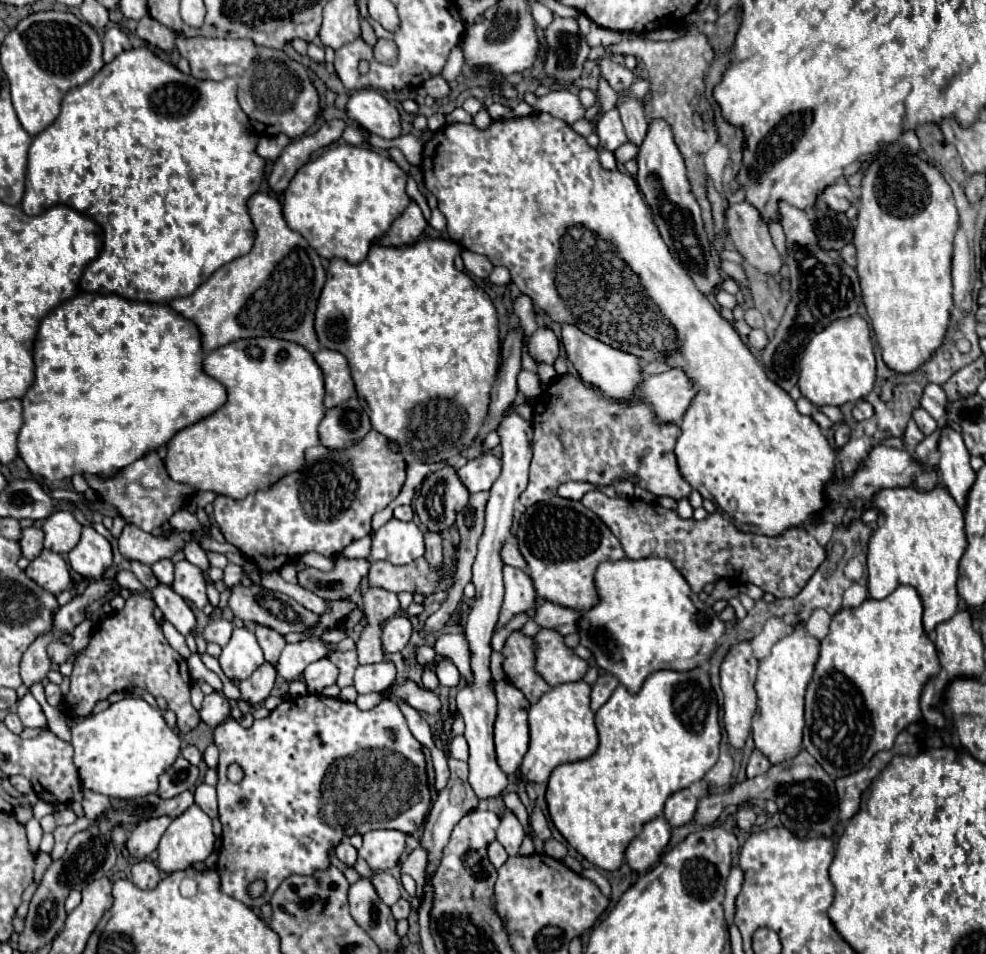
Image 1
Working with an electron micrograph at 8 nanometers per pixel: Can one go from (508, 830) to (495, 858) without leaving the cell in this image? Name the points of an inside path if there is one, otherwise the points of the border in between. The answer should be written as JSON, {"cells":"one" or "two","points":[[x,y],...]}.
{"cells":"two","points":[[496,839],[498,840],[498,842],[500,842],[502,846],[504,846],[509,856]]}

